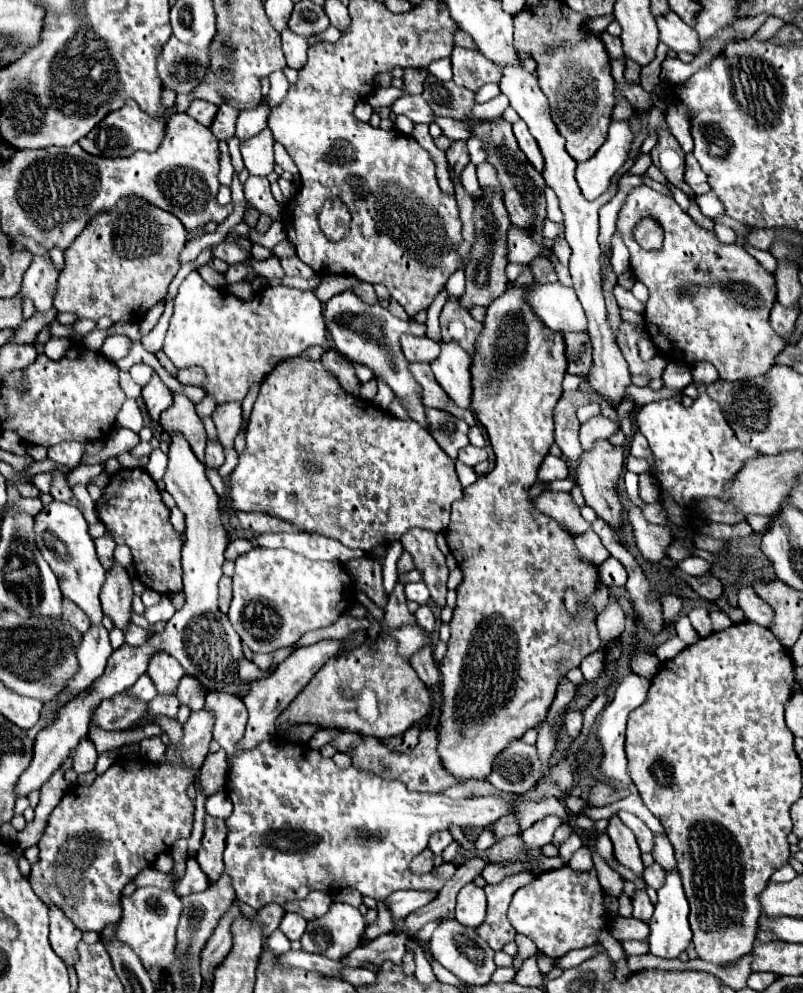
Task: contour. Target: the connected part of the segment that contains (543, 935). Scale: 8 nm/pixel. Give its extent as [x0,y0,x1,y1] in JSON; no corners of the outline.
[508,866,608,958]

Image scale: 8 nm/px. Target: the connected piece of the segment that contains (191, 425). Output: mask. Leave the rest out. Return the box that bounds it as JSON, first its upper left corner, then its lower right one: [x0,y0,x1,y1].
[160,392,206,462]

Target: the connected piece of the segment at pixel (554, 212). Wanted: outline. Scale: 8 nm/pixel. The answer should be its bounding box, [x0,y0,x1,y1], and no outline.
[544,186,562,224]

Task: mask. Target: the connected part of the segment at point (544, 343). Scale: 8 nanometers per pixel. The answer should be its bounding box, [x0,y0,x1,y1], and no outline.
[438,286,604,780]

